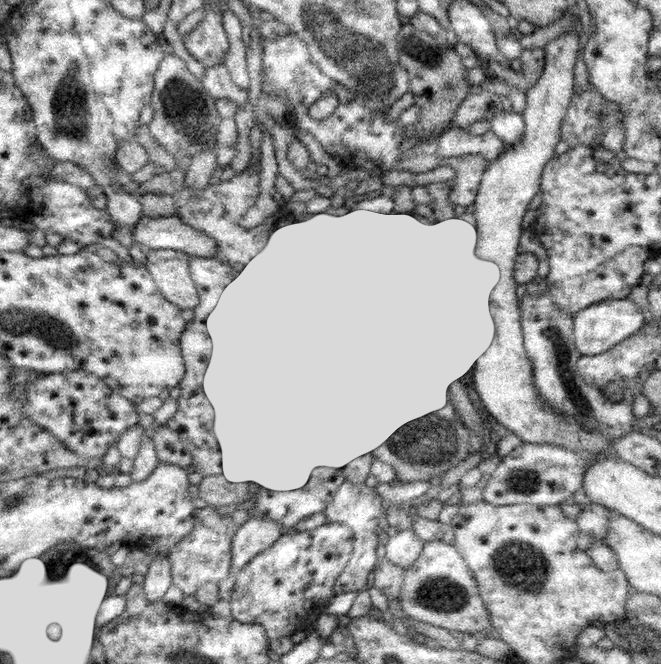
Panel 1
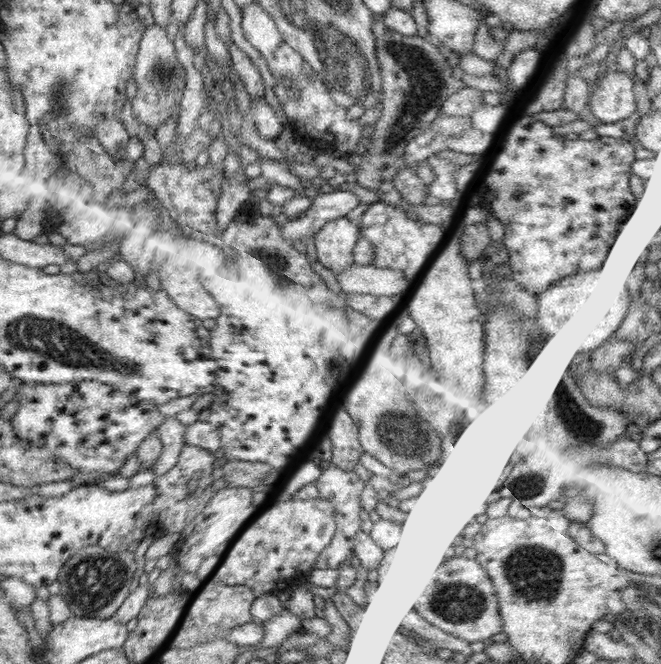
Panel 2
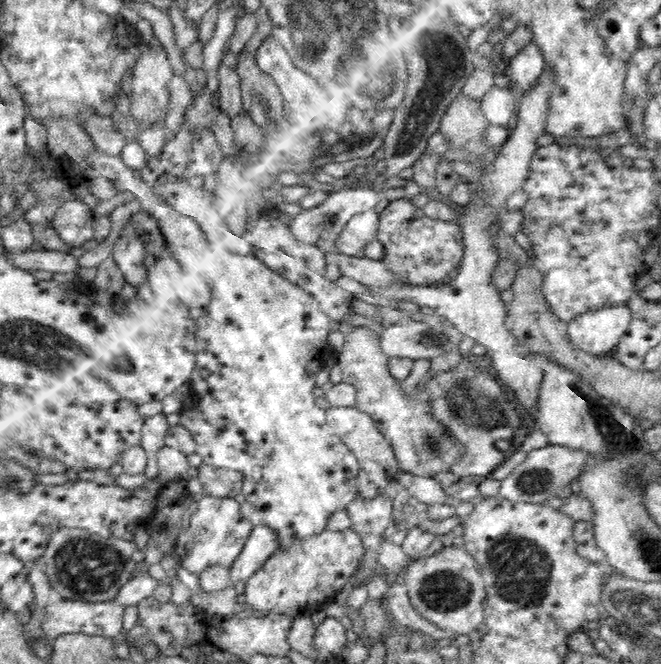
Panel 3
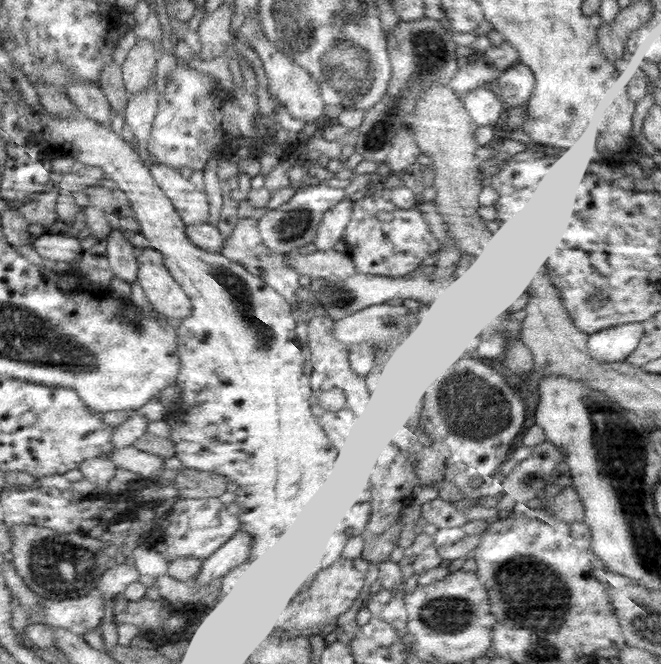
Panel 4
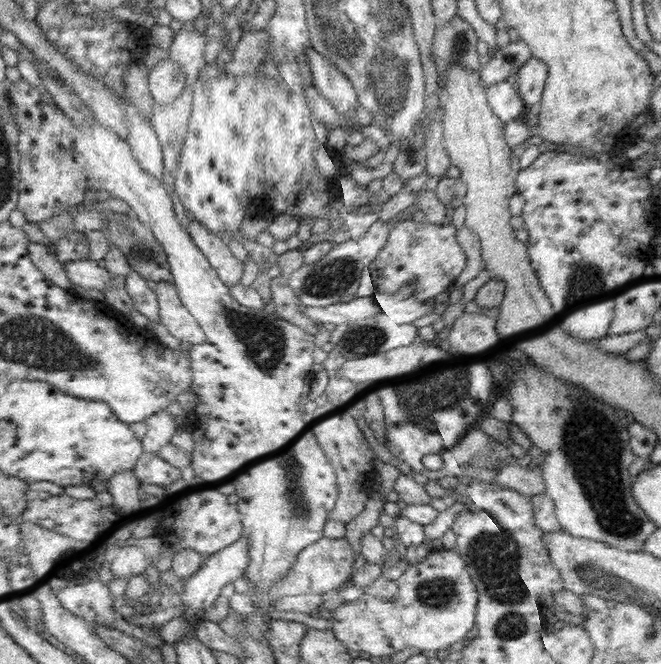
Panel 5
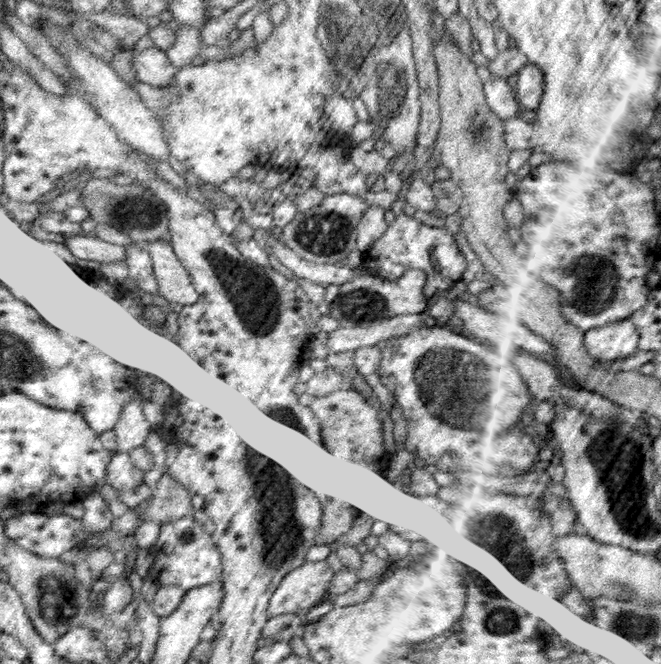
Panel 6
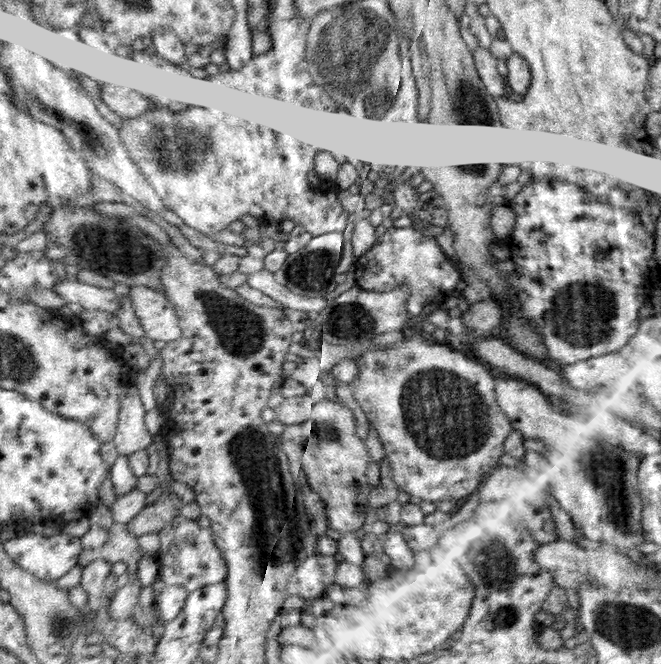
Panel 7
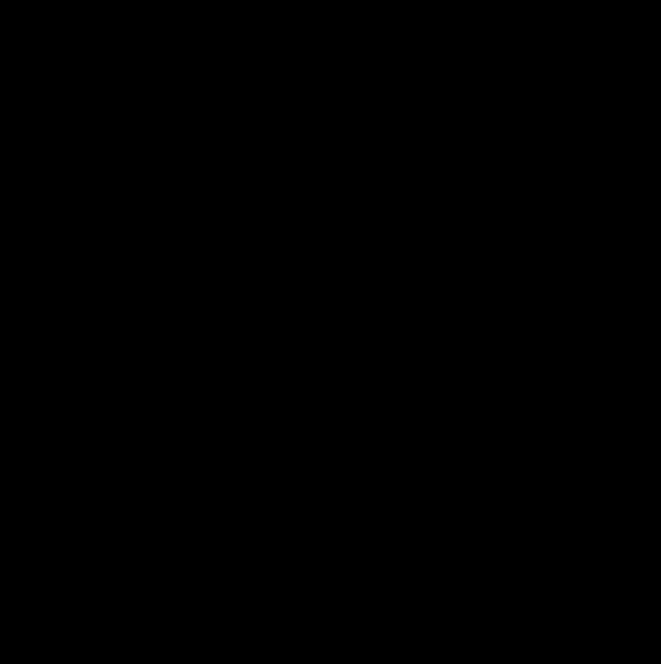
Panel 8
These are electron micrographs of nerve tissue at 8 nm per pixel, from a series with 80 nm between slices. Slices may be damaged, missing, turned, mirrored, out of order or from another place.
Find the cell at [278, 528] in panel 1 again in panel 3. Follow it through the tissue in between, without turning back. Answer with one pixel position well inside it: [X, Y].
[265, 542]

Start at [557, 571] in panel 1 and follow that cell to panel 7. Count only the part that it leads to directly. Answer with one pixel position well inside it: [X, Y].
[497, 643]

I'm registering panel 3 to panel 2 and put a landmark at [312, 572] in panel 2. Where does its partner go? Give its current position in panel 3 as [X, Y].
[344, 596]

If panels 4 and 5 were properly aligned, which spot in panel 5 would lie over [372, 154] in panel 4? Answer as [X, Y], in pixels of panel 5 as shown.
[410, 171]

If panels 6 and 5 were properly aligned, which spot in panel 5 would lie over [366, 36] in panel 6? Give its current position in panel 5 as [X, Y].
[365, 35]

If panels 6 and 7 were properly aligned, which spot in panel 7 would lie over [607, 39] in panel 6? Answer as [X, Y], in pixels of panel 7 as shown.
[592, 31]

